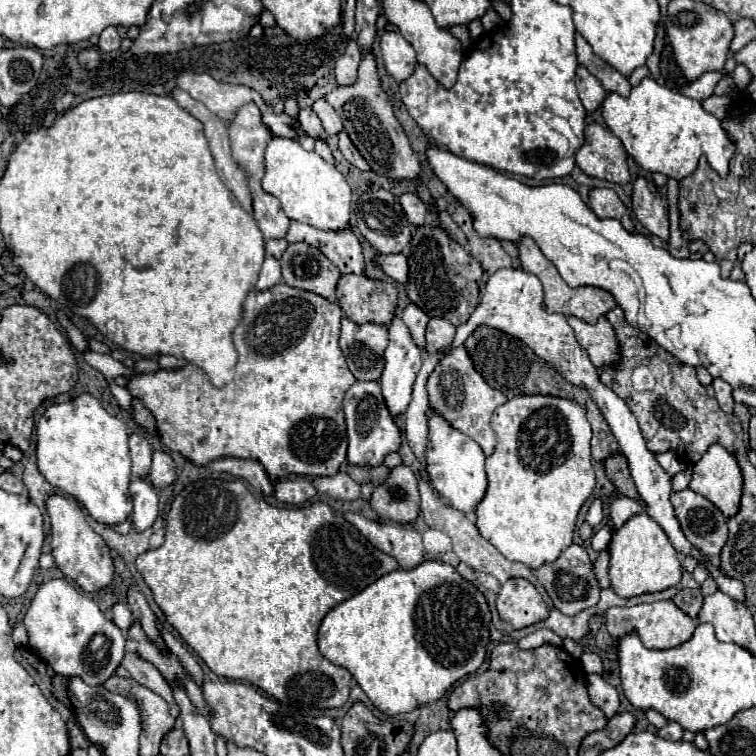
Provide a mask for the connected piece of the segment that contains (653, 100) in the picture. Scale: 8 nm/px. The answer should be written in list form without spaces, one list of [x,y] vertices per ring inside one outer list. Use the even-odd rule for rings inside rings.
[[[644,78],[630,96],[608,94],[602,102],[602,116],[608,128],[622,140],[626,152],[648,172],[660,172],[668,178],[682,180],[698,168],[700,156],[706,156],[720,178],[728,176],[728,162],[736,144],[730,140],[722,122],[708,114],[698,100],[686,98],[670,88],[660,86],[654,78]]]

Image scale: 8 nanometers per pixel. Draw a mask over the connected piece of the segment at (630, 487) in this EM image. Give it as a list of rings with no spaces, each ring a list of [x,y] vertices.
[[[618,454],[618,456],[612,456],[604,462],[604,470],[606,470],[606,476],[612,480],[612,484],[616,486],[616,490],[628,498],[634,498],[638,500],[640,504],[644,504],[644,500],[640,498],[638,490],[636,490],[636,484],[632,480],[632,474],[630,474],[630,468],[628,468],[628,460],[626,456]]]

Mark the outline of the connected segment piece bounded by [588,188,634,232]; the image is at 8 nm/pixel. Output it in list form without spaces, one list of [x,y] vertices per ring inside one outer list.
[[[610,188],[590,190],[588,206],[598,218],[616,218],[628,232],[634,232],[632,218],[630,218],[626,206],[622,204],[622,200],[618,198],[618,194],[614,190],[610,190]]]

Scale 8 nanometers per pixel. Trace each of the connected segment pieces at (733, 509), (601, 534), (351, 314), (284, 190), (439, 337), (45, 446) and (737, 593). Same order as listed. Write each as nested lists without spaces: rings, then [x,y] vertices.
[[[720,444],[710,446],[708,452],[694,464],[690,488],[718,506],[724,518],[738,514],[742,486],[742,472],[736,458]]]
[[[602,526],[602,528],[592,536],[592,544],[590,544],[590,546],[592,546],[596,552],[602,552],[602,550],[608,548],[610,538],[612,538],[612,530],[610,530],[608,526]]]
[[[344,274],[338,282],[338,302],[342,312],[356,324],[366,324],[366,322],[374,322],[374,324],[382,324],[382,326],[390,326],[392,318],[396,316],[396,300],[398,300],[398,292],[392,284],[382,282],[382,280],[374,280],[368,278],[364,274]]]
[[[272,136],[266,144],[266,150],[264,150],[264,166],[266,166],[266,172],[262,178],[262,190],[280,200],[282,210],[286,212],[286,216],[290,220],[304,222],[304,224],[314,226],[318,230],[342,230],[350,224],[350,202],[352,202],[350,186],[344,180],[344,176],[336,170],[334,164],[322,160],[316,152],[306,152],[300,146],[300,142],[296,142],[296,140]]]
[[[430,318],[426,328],[426,352],[438,352],[452,344],[456,326],[446,318]]]
[[[82,394],[70,402],[50,406],[44,412],[44,416],[38,420],[36,436],[38,436],[38,444],[36,444],[38,470],[56,490],[76,498],[96,522],[102,522],[108,526],[122,524],[132,514],[132,498],[130,498],[130,490],[128,490],[130,454],[128,454],[126,426],[116,416],[108,414],[94,396]]]
[[[710,566],[710,576],[716,580],[718,588],[720,588],[724,594],[728,594],[730,598],[736,598],[736,600],[740,600],[740,602],[744,600],[744,586],[742,586],[742,582],[736,582],[736,580],[724,576],[722,570],[716,568],[716,566]]]

